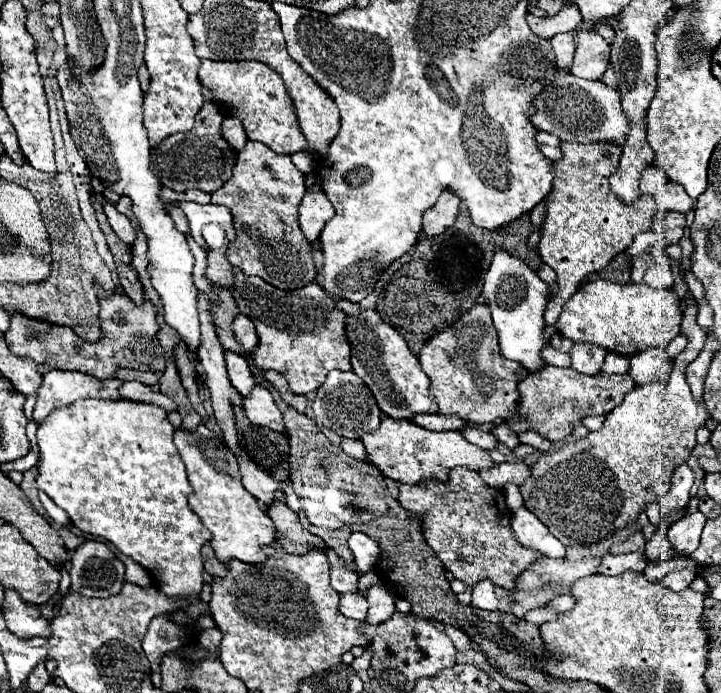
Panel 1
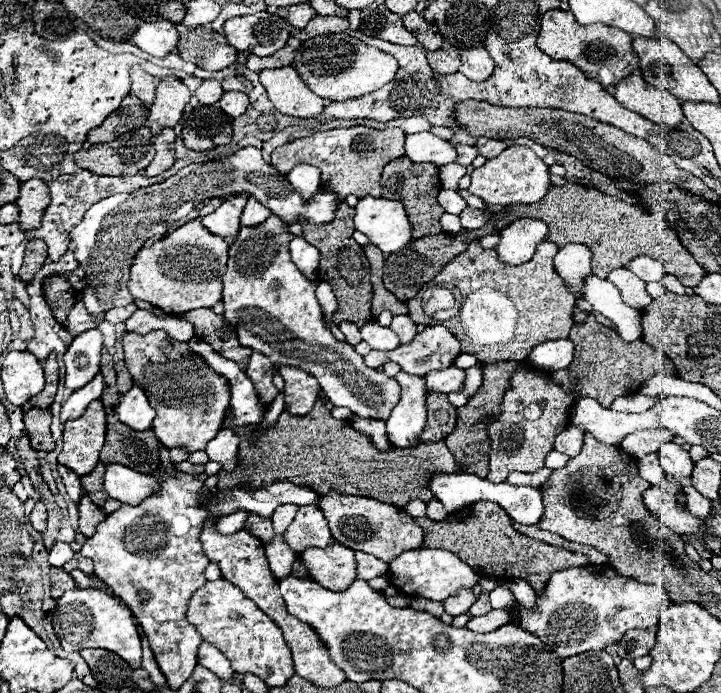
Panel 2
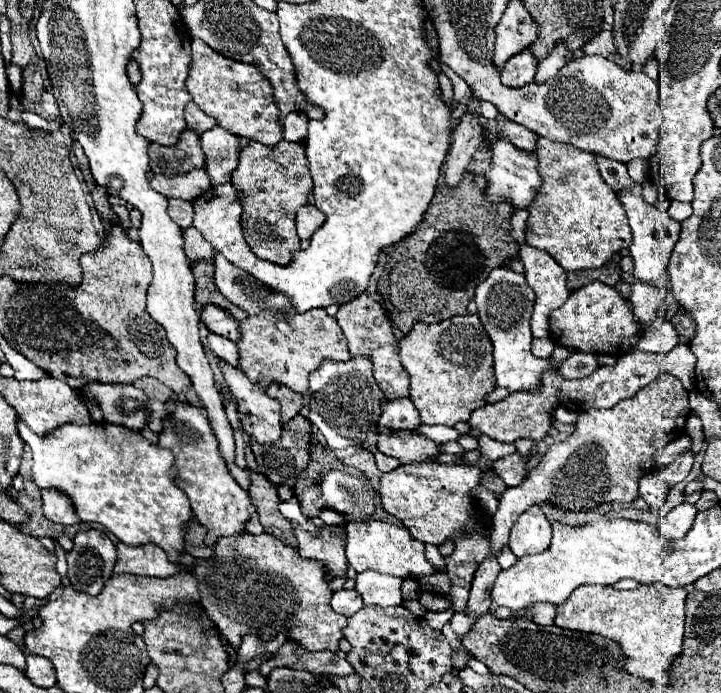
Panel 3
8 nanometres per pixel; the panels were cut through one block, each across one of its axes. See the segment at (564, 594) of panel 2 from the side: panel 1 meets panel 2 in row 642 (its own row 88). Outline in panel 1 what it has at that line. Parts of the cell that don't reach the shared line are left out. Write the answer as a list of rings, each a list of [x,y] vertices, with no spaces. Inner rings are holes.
[[[560,72],[556,80],[544,88],[544,92],[536,100],[536,114],[532,116],[532,124],[540,130],[556,134],[564,142],[594,142],[594,140],[610,140],[618,146],[624,146],[630,124],[622,112],[618,90],[606,86],[604,82],[592,82],[578,78],[570,72]]]

